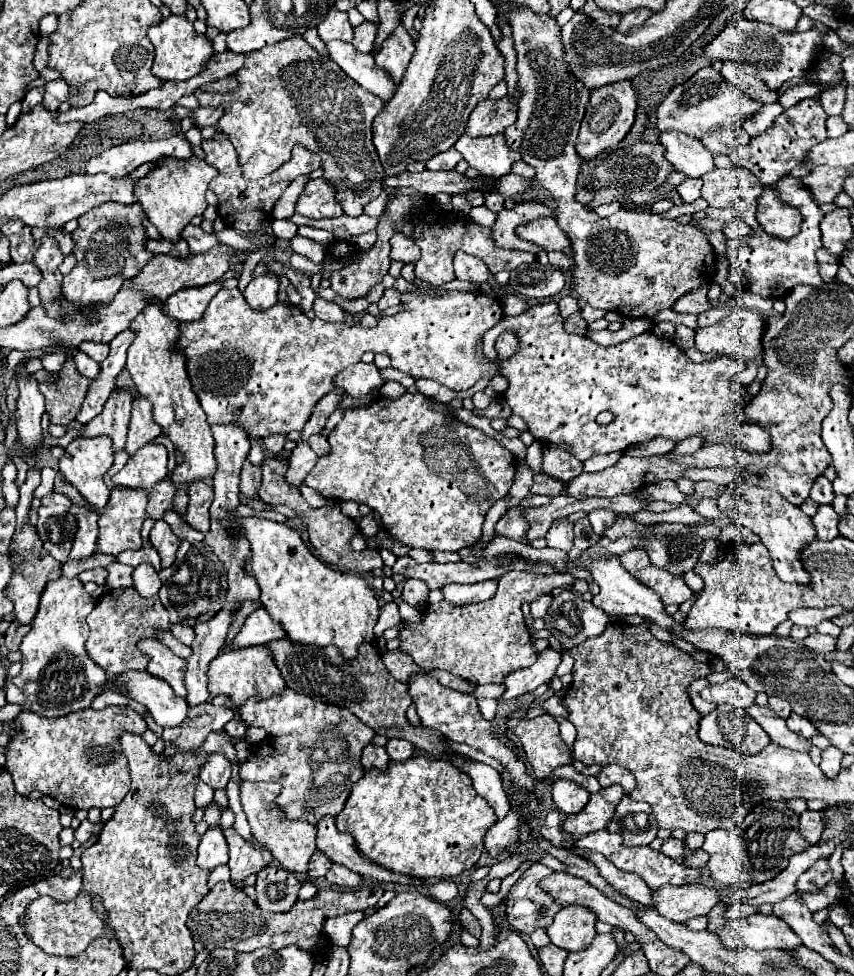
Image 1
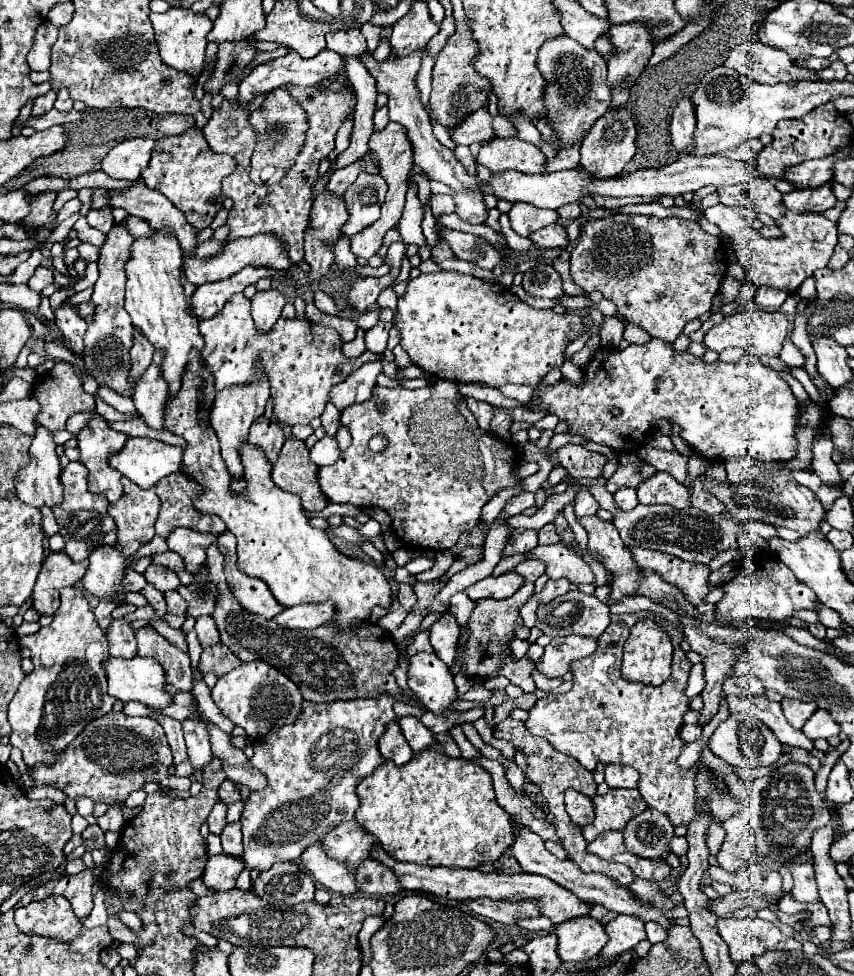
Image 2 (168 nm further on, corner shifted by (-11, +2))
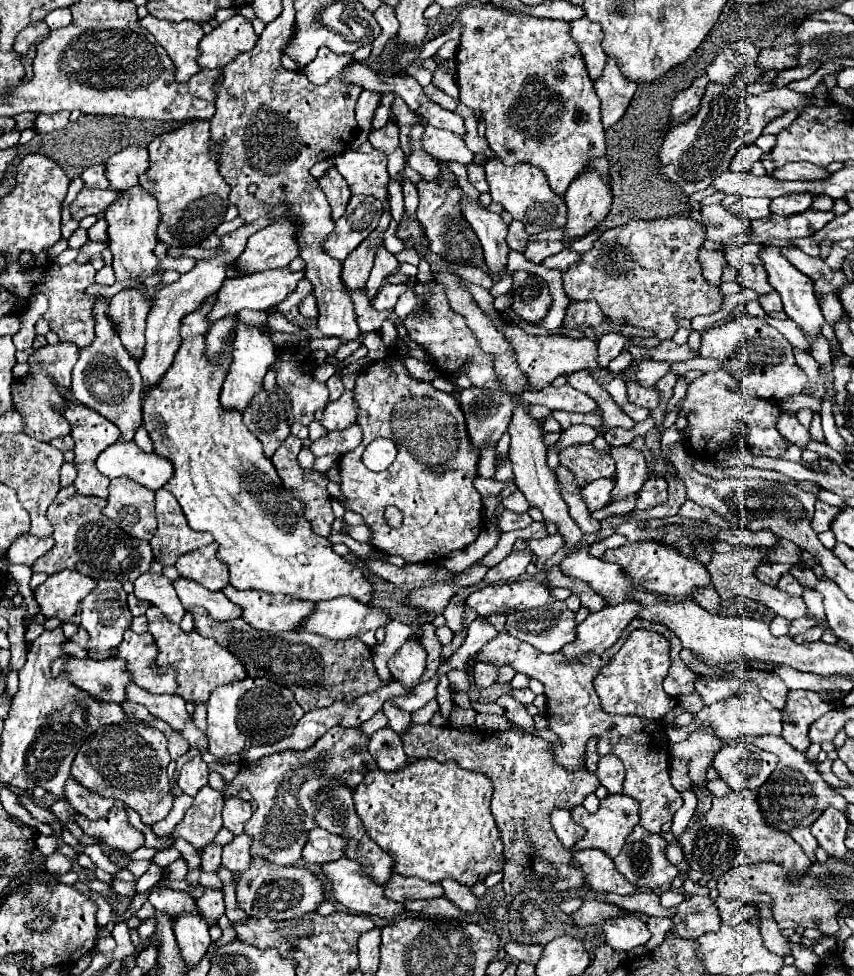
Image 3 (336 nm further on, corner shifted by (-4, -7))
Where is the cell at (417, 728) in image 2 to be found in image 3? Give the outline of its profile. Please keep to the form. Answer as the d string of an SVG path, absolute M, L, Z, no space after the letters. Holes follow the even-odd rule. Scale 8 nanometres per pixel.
M385 703L383 705L383 713L387 715L389 719L389 727L397 733L397 735L403 735L409 727L411 727L411 715L407 711L399 711L397 707L393 707L391 703Z

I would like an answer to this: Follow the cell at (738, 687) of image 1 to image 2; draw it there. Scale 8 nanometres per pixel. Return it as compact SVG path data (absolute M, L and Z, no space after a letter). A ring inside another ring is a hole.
M732 676L724 682L724 694L748 694L748 696L762 696L764 686L756 676Z

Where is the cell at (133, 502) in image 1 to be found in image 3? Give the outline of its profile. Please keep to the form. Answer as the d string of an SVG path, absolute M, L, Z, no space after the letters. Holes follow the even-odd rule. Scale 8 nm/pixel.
M113 479L103 513L135 539L149 541L157 531L155 491L137 487L131 479Z

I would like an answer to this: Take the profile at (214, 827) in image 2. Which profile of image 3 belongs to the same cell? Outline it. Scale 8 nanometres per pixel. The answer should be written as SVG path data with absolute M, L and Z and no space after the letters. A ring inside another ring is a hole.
M211 841L203 847L203 853L201 853L201 865L205 871L217 871L221 863L221 845Z

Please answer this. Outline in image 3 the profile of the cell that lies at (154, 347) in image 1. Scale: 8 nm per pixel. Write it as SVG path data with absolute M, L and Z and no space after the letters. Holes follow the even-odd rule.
M131 187L129 191L121 193L121 199L117 199L111 207L107 207L105 221L109 225L109 249L113 253L113 269L115 279L133 279L141 287L135 287L147 303L153 303L155 293L163 287L163 269L159 263L159 257L155 255L157 245L157 225L161 221L161 213L157 209L155 199L143 191L143 187Z

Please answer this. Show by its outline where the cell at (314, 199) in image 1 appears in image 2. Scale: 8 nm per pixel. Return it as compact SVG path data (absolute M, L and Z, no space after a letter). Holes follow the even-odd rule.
M358 160L358 162L354 162L354 164L350 164L350 166L346 166L346 168L342 168L342 170L336 170L336 174L332 174L330 176L330 180L328 180L328 190L332 192L332 194L336 194L336 196L344 196L344 192L346 192L346 188L358 178L358 174L360 172L368 172L368 174L378 174L380 172L380 168L378 168L378 164L376 162L372 162L372 160Z

